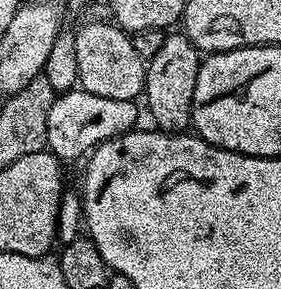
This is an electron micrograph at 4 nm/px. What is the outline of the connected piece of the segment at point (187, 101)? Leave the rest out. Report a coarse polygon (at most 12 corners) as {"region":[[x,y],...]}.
{"region":[[167,34],[147,62],[144,100],[157,130],[191,126],[200,52]]}

